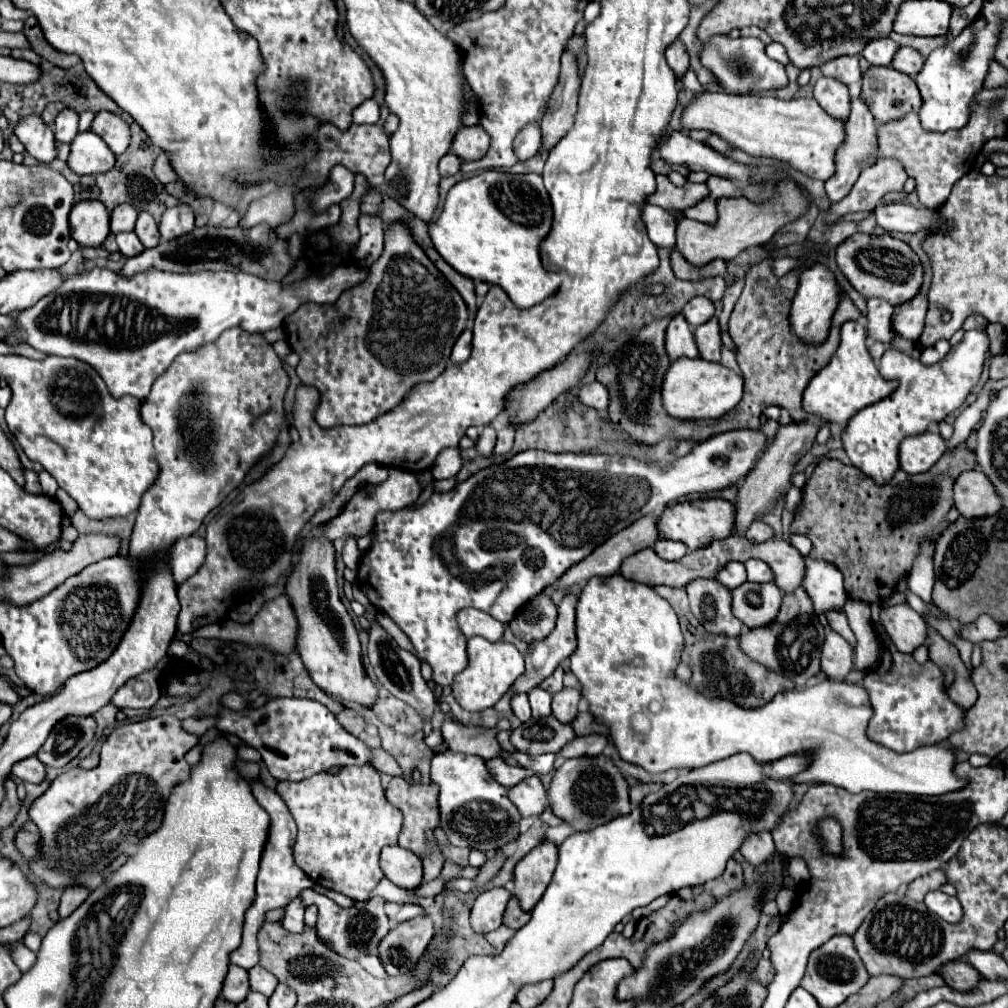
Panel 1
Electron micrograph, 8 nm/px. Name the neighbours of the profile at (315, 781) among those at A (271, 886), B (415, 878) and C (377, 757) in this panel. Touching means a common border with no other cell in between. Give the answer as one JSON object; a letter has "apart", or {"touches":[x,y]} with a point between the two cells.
{"A":{"touches":[295,837]},"B":{"touches":[379,858]},"C":{"touches":[374,768]}}

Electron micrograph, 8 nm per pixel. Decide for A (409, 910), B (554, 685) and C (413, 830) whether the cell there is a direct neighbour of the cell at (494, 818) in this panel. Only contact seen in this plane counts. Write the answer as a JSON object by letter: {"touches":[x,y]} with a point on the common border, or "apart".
{"A":"apart","B":"apart","C":{"touches":[437,801]}}

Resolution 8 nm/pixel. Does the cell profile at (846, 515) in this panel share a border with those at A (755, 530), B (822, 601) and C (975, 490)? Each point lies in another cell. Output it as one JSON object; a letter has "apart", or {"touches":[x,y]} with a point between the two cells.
{"A":"apart","B":{"touches":[835,568]},"C":{"touches":[954,482]}}

